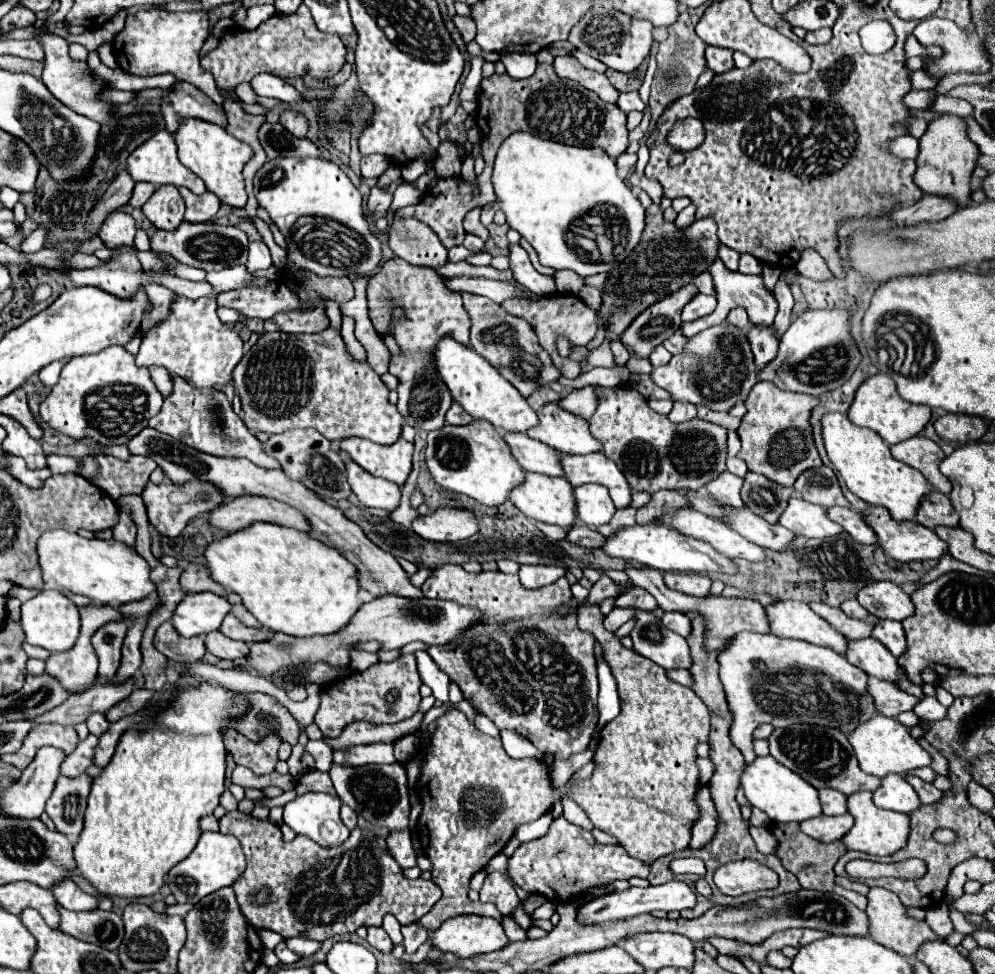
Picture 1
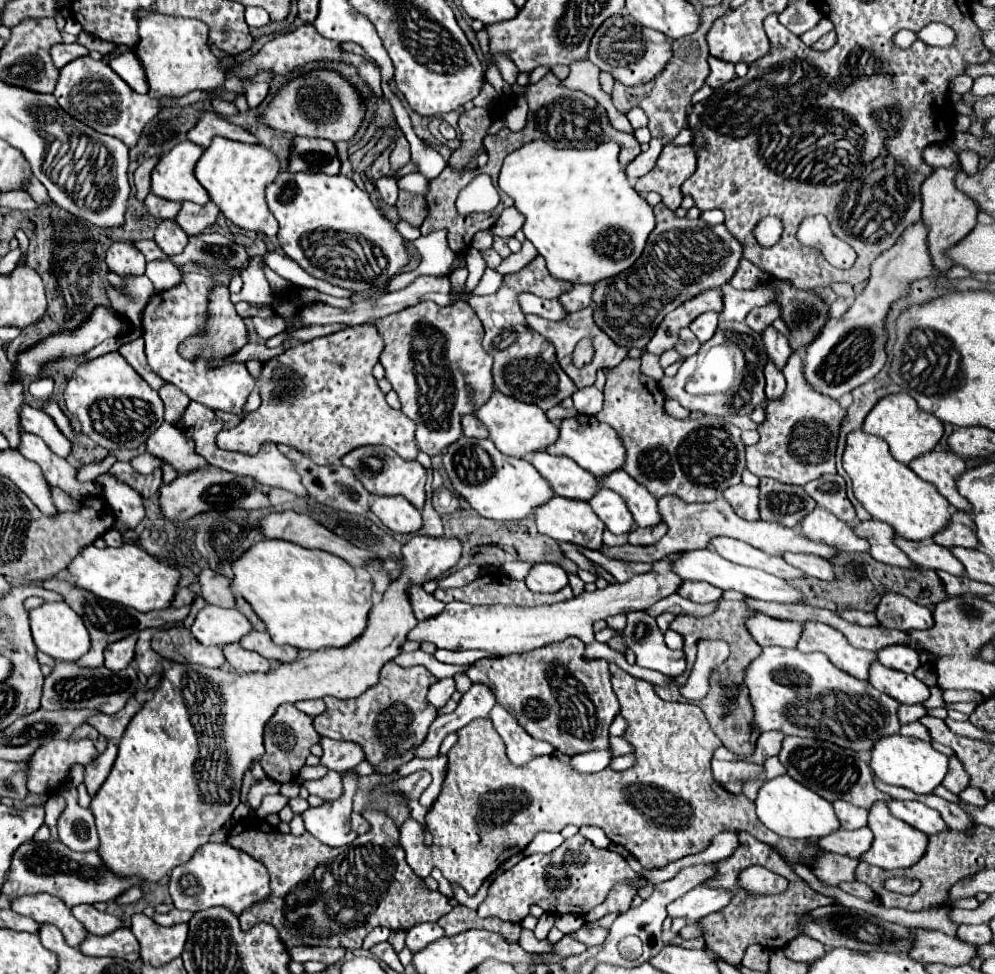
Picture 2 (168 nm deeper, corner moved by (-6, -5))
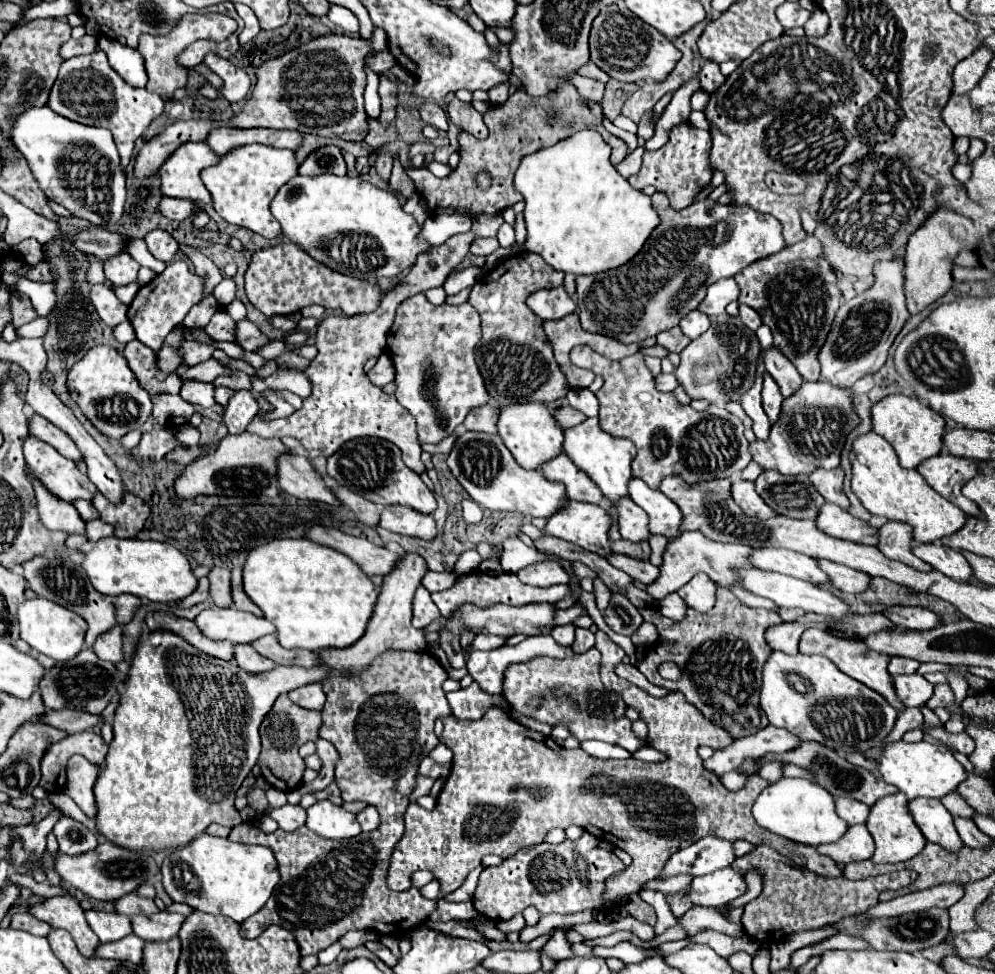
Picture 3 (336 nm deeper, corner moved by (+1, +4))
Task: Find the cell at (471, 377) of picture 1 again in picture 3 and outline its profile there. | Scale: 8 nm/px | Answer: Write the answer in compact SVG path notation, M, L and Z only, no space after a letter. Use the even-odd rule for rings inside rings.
M539 402L501 406L499 408L499 418L497 418L497 434L501 436L503 444L513 454L517 464L523 466L523 468L529 468L529 470L537 470L543 462L561 454L563 428L555 422L549 408L539 404Z

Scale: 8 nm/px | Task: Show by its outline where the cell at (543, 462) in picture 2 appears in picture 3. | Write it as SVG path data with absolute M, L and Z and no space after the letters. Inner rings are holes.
M559 454L551 462L545 462L541 472L551 482L565 484L567 496L571 500L599 504L603 498L603 492L597 488L597 484L581 468L577 468L565 454Z

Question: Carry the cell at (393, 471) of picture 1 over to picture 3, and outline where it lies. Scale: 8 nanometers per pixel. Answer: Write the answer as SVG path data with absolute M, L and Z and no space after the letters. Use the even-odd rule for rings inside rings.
M355 438L343 444L327 462L327 474L349 490L361 494L371 502L379 502L383 506L403 504L411 506L423 514L431 514L437 508L433 492L423 484L419 474L407 468L401 460L401 450L379 438Z

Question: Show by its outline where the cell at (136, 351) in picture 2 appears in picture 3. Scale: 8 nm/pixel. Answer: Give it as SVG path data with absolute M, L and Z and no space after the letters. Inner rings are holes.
M131 340L125 344L123 356L129 362L129 368L133 370L133 374L137 376L139 384L151 392L151 394L159 394L159 392L167 392L167 394L179 394L181 388L181 378L171 372L163 372L157 366L157 354L143 346L139 340Z

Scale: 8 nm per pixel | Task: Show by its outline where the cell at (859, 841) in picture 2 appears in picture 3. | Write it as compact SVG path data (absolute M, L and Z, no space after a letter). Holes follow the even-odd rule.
M855 824L847 828L847 832L843 834L843 838L839 838L839 842L817 846L817 850L821 854L831 856L835 862L849 864L853 860L871 858L871 854L875 852L875 844L865 824Z

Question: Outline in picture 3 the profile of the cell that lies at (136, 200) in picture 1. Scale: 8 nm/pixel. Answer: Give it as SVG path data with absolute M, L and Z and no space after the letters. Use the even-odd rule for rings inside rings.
M163 196L159 202L159 212L169 220L185 220L193 214L193 202Z

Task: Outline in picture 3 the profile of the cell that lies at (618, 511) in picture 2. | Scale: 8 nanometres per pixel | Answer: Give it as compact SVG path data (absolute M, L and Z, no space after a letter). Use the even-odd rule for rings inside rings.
M619 498L617 502L611 502L611 508L617 510L617 524L623 538L639 542L651 536L647 528L647 514L631 498Z

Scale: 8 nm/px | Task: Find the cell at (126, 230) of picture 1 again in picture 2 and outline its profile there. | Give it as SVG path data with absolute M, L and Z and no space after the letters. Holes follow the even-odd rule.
M114 243L106 253L106 265L120 277L144 275L146 261L140 251L134 251L132 243Z

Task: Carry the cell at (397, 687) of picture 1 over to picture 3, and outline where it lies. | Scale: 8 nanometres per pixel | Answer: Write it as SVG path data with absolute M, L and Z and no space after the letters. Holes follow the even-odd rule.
M387 650L375 658L367 672L357 676L339 676L333 674L323 682L323 692L327 702L321 710L323 724L319 736L329 740L341 754L341 760L335 766L335 780L341 788L341 798L345 802L365 802L373 804L381 816L381 828L347 838L343 842L327 842L327 838L311 832L307 826L301 826L293 832L277 830L273 834L263 832L251 820L243 822L229 832L229 840L241 844L263 844L273 850L277 868L281 874L279 886L275 886L267 904L255 912L251 918L241 922L241 934L245 938L259 936L269 924L283 926L295 934L299 940L301 954L317 954L319 950L337 942L349 930L373 930L379 934L405 936L415 926L419 926L431 912L437 910L437 900L427 900L419 894L417 888L403 892L389 890L387 886L387 866L391 864L391 854L399 838L403 836L403 814L409 804L409 794L415 786L419 762L439 744L439 738L433 732L433 724L439 716L449 716L449 704L441 684L447 680L445 668L429 652L403 652Z

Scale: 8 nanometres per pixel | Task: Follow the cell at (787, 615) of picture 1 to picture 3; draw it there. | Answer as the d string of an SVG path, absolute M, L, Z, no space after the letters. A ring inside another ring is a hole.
M807 628L801 636L801 642L799 642L799 652L801 654L821 654L825 658L829 658L831 662L835 662L839 666L839 670L843 670L847 676L863 682L865 686L877 690L879 694L883 694L897 710L903 708L903 704L897 700L895 696L895 690L893 690L893 684L891 684L891 676L887 672L887 662L889 662L889 656L887 654L879 654L875 650L869 650L865 646L863 640L859 638L841 638L841 636L835 636L833 632L829 630L819 630L819 628Z

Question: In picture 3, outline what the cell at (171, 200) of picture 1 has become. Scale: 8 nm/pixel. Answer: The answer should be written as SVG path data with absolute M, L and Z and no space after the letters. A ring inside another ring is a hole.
M151 230L145 236L145 242L147 242L147 248L151 250L151 254L157 260L163 260L167 264L173 260L173 254L179 250L179 242L165 230Z

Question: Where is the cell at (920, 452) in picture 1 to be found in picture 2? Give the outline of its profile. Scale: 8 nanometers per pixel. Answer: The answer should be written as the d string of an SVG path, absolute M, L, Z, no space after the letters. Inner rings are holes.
M930 451L910 463L910 469L928 483L934 483L938 491L950 501L958 511L970 511L970 503L958 493L956 479L966 471L966 463L960 455L952 451Z

